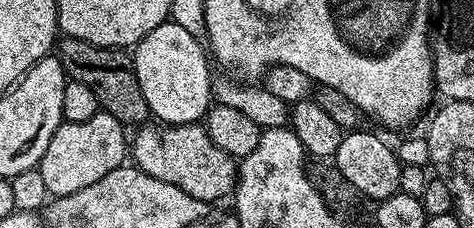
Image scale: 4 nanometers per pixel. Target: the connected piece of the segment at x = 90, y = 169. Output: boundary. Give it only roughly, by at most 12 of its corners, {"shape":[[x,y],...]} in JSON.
{"shape":[[112,114],[63,121],[37,168],[48,195],[77,193],[124,165]]}

